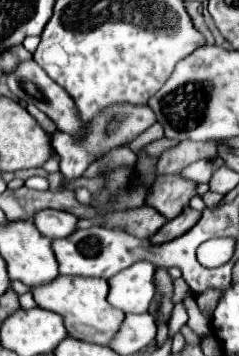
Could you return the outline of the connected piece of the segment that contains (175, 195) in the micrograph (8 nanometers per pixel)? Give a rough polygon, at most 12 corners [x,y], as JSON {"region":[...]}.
{"region":[[160,175],[146,203],[166,219],[178,217],[196,195],[182,175]]}

